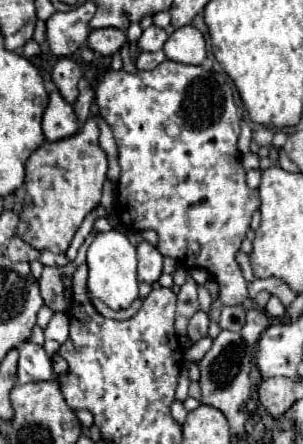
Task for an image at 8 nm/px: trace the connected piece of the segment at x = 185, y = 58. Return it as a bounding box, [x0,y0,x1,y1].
[164,25,206,65]

